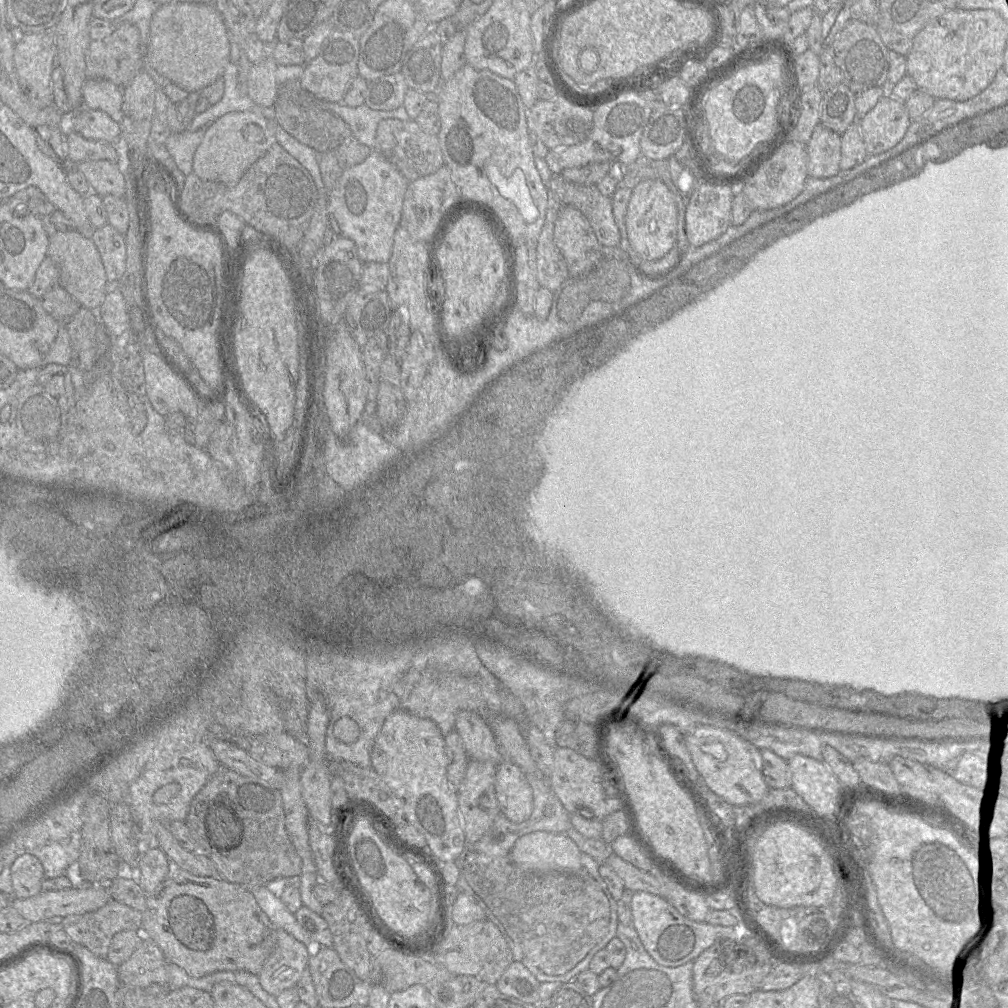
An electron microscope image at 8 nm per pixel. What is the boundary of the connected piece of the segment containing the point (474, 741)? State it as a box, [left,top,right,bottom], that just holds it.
[455,711,502,765]

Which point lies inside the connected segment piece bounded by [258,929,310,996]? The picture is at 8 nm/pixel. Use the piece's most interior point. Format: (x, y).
(283, 969)

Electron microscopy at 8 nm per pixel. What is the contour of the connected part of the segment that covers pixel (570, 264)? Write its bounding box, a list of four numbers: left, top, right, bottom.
[553,206,601,277]

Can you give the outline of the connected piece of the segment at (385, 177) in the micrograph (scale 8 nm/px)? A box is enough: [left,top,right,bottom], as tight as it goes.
[328,150,409,263]

